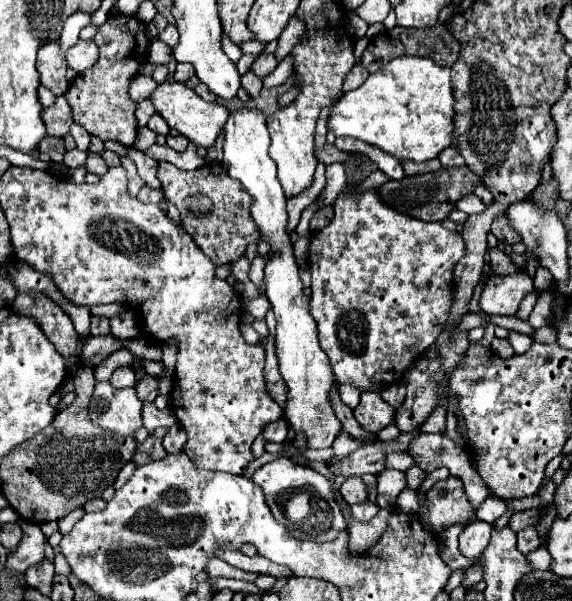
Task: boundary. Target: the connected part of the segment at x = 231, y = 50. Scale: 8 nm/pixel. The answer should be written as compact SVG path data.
M224 33L222 34L222 49L226 53L228 58L234 63L237 63L243 55L240 48Z

